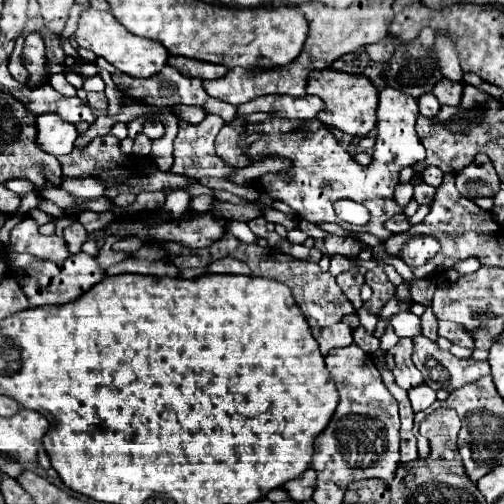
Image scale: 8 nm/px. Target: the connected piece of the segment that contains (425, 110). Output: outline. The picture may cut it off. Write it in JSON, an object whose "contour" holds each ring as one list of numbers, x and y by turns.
{"contour":[[427,91,427,93,423,93,421,97,419,97,419,111,421,111,421,115,425,115,425,117,433,117,433,115,437,115,437,109,441,107,441,103,437,101,437,97,431,93,431,91]]}

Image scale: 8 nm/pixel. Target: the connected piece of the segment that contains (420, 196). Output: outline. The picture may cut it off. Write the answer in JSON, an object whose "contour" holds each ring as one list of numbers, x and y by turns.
{"contour":[[421,183,415,187,415,195,413,199,419,203,419,205,431,205,433,203,433,195,435,195,435,187,427,185,427,183]]}

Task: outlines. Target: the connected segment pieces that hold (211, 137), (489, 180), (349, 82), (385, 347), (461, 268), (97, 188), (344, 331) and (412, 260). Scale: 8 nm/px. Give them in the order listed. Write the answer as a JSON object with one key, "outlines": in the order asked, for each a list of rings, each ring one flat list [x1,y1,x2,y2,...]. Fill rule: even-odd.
{"outlines":[[[207,115,199,125,183,123,175,137,175,163,169,171,181,175,229,175,233,167,225,165,213,147,223,125,217,115]],[[477,155,471,165,457,173,457,189,463,197,471,199,485,211,491,211,493,199,499,191,499,177,493,169,493,163,487,155]],[[323,69,323,71,313,71,307,81,307,93,317,95,325,101,325,111,317,115,317,119,327,125,335,127,343,133,365,137,371,129,377,125,377,87,365,77,365,75,351,75,335,69]],[[387,325,387,329,385,329,385,333,383,333,383,337,381,337,381,353,385,353,385,351,389,351,395,343,399,341,399,337,393,333,393,329,391,329,391,325]],[[465,259,465,261,459,261,455,265,455,269,459,271,459,275,467,275,467,273,473,273,481,267,481,261,479,259]],[[63,177,63,189,69,191,73,197,79,197,79,199,85,199,85,201,103,195,101,181,93,181,93,177,87,177,87,179]],[[335,323,329,327,315,327,313,329,313,337,319,343,319,349,323,355,327,355,331,349,337,347,347,347,353,343,353,335,351,335,351,327,345,323]],[[417,237,405,245,405,249,401,251,401,259,409,267,419,267,425,261,429,261,437,253,437,249,439,245,433,237]]]}

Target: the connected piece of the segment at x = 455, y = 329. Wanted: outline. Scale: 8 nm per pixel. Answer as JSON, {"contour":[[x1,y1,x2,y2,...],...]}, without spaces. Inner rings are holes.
{"contour":[[439,321,439,335,449,339,453,345,461,345,467,349,473,349,473,339,469,337,469,333,465,333,465,329,461,329,461,325,451,323,451,321]]}

